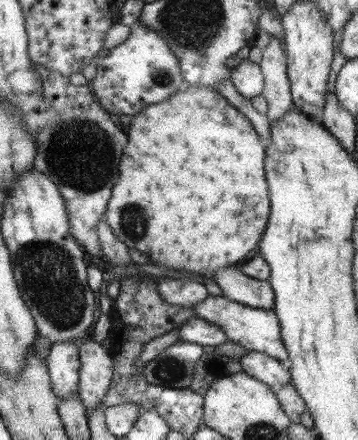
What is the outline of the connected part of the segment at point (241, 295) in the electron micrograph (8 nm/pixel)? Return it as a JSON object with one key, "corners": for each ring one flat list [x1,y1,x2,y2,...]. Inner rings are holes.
{"corners":[[229,266,212,273,217,285,223,292,222,296,231,301,246,305,250,308,271,310,274,307,275,295,269,281,257,280,245,275,240,266]]}

